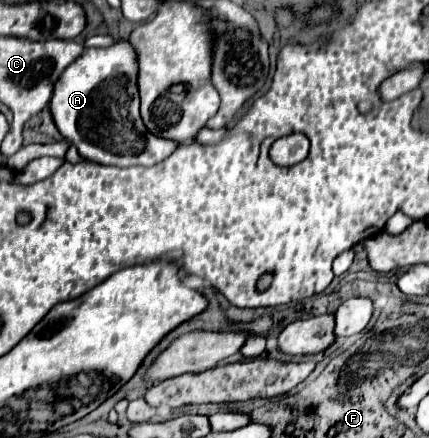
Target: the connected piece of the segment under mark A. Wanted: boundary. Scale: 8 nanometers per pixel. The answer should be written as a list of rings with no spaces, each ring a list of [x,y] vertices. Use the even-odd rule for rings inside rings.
[[[117,40],[111,48],[83,48],[83,54],[71,62],[59,76],[59,80],[53,86],[53,96],[49,102],[49,110],[53,116],[53,122],[61,136],[75,144],[81,158],[105,166],[153,166],[165,160],[175,148],[177,142],[159,140],[157,136],[151,136],[151,132],[145,130],[145,124],[139,116],[139,92],[137,92],[137,64],[135,64],[135,52],[125,40]]]

